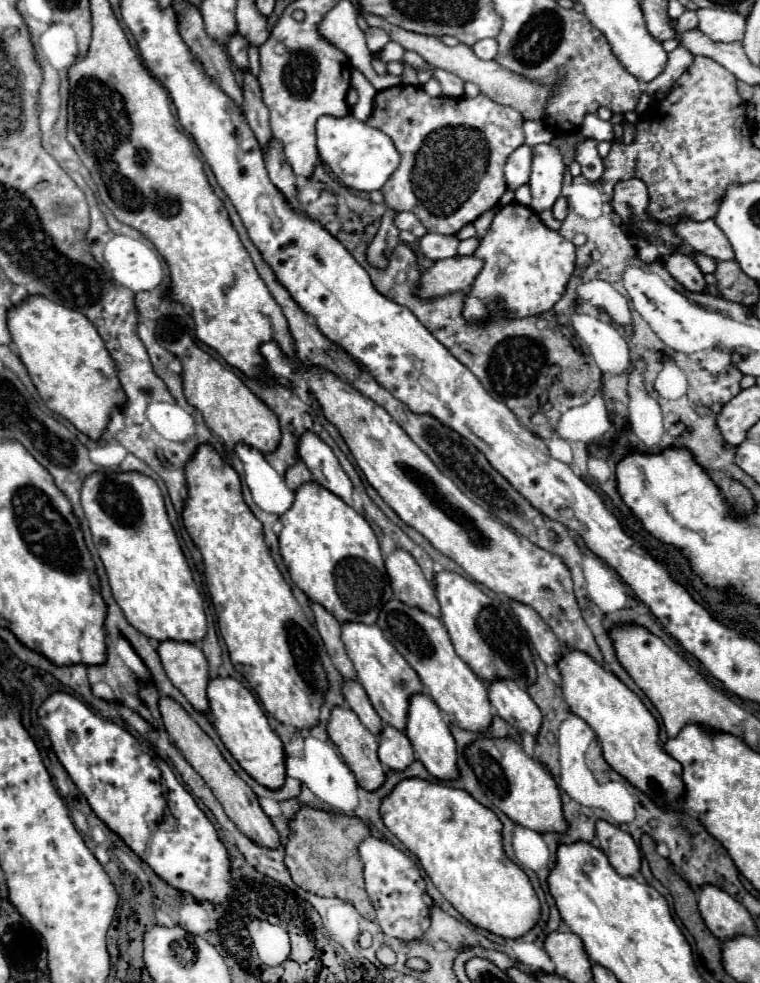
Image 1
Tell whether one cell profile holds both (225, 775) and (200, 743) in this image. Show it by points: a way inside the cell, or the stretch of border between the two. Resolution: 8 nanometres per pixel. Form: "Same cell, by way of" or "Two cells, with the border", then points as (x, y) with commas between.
Same cell, by way of (225, 772)

